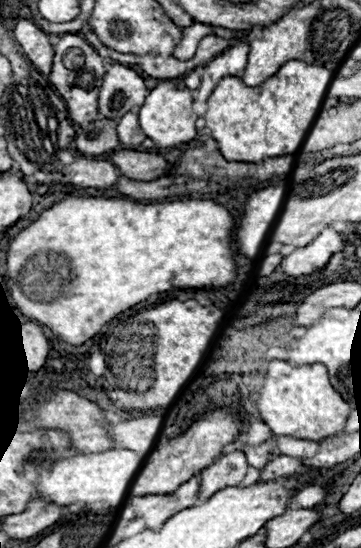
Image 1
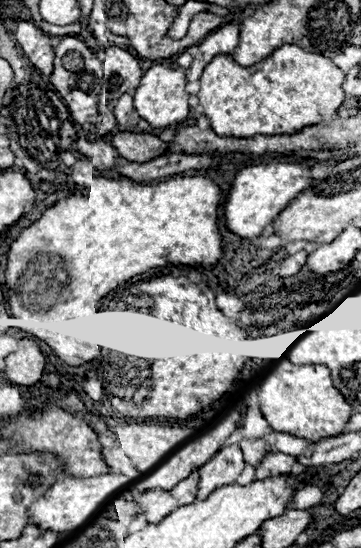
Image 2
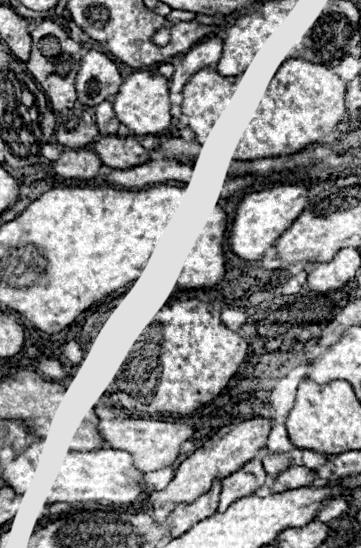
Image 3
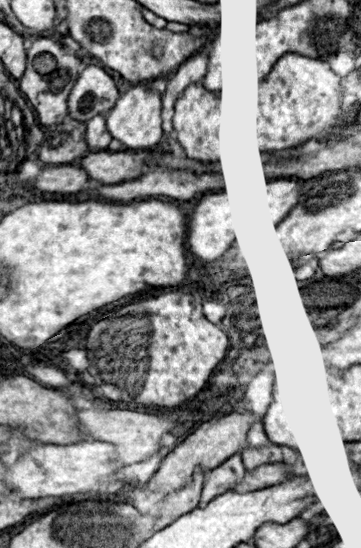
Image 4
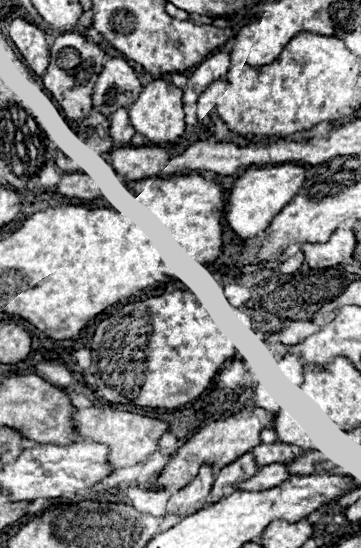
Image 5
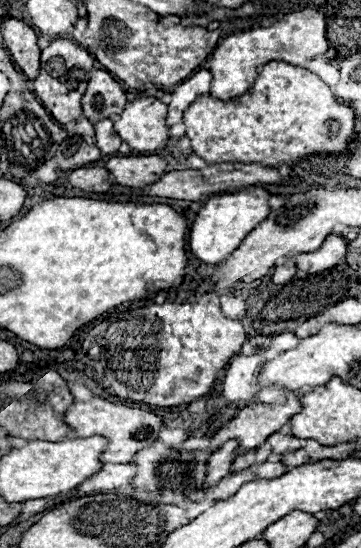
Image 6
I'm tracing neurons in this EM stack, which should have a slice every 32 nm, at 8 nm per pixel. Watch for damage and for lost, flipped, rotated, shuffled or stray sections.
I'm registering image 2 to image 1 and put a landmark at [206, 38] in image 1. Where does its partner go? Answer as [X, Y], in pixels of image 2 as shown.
[198, 15]

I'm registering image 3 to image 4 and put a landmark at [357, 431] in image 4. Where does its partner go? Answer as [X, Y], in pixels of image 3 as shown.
[337, 444]

